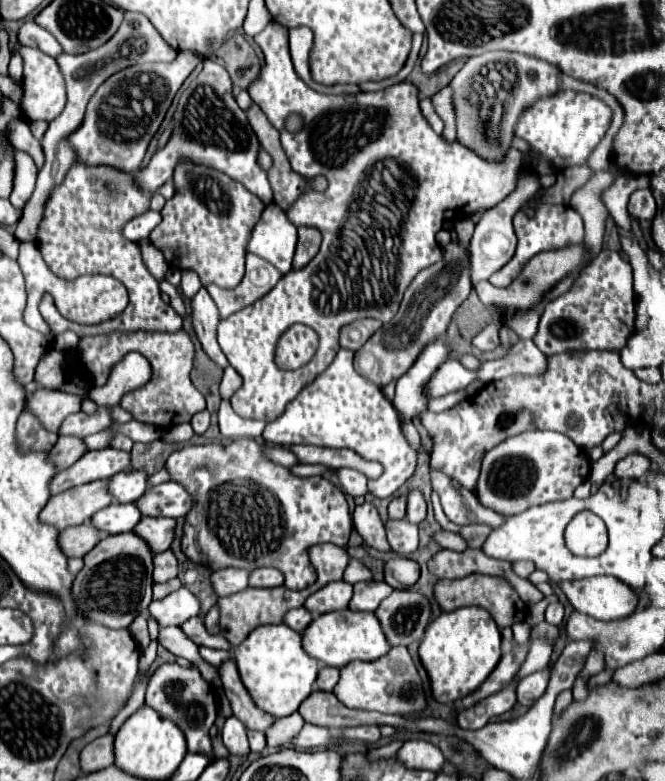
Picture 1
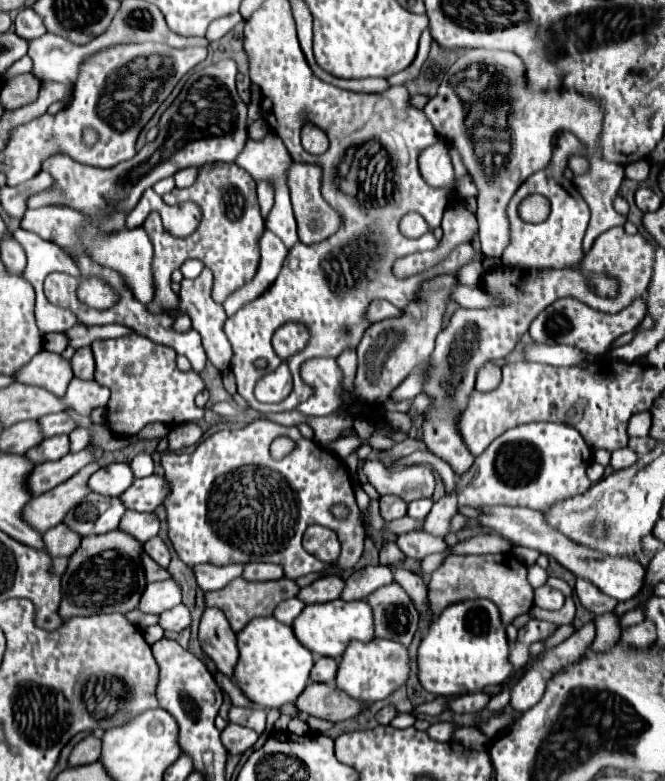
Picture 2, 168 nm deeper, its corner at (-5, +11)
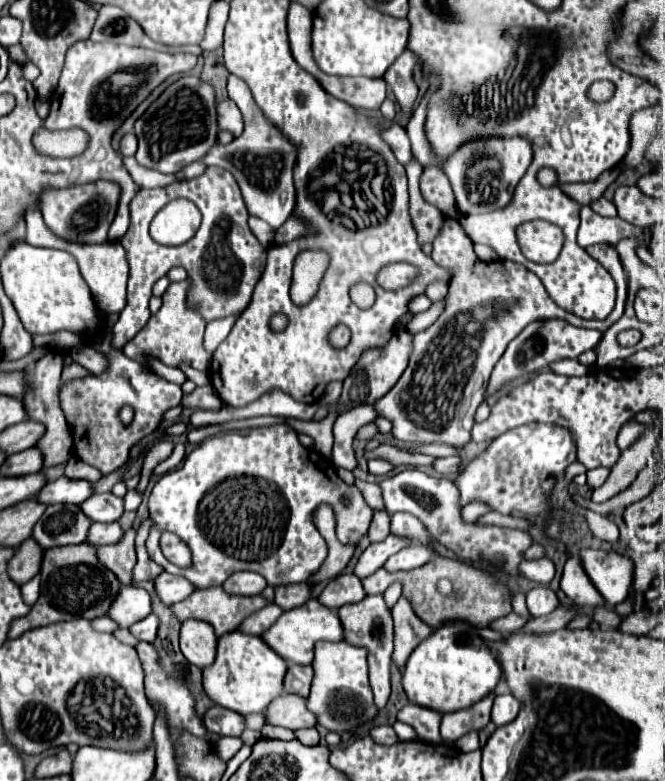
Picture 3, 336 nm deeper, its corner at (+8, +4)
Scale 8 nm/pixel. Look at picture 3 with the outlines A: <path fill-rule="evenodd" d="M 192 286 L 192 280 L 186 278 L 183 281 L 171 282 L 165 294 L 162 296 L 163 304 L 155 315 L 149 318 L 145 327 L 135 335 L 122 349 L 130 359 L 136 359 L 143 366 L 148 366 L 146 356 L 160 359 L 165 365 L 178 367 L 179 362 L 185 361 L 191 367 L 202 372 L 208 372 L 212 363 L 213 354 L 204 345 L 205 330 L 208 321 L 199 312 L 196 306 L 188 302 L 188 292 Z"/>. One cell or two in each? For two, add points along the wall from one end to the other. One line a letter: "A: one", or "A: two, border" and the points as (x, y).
A: one

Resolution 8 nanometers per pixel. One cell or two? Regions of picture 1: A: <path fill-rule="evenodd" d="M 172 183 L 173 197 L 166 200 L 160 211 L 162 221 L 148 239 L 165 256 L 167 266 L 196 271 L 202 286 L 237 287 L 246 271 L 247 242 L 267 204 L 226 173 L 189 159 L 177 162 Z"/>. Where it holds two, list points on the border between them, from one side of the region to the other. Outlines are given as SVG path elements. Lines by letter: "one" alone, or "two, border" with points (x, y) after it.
A: one

